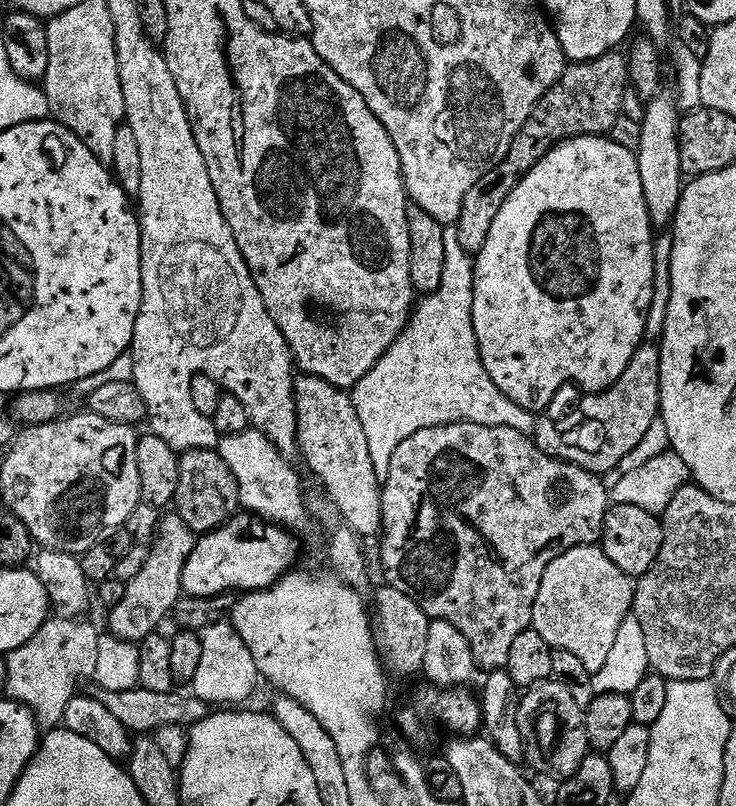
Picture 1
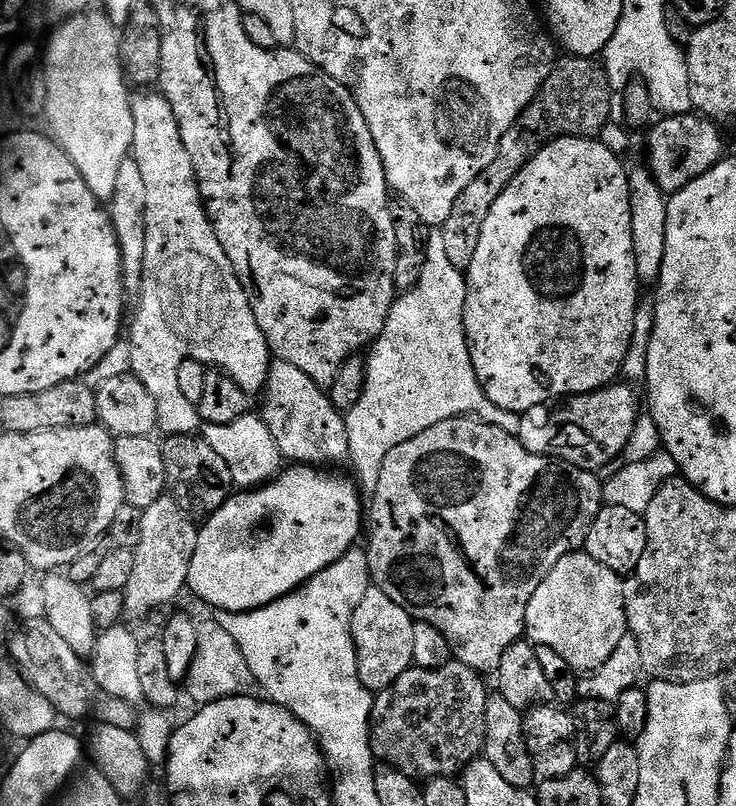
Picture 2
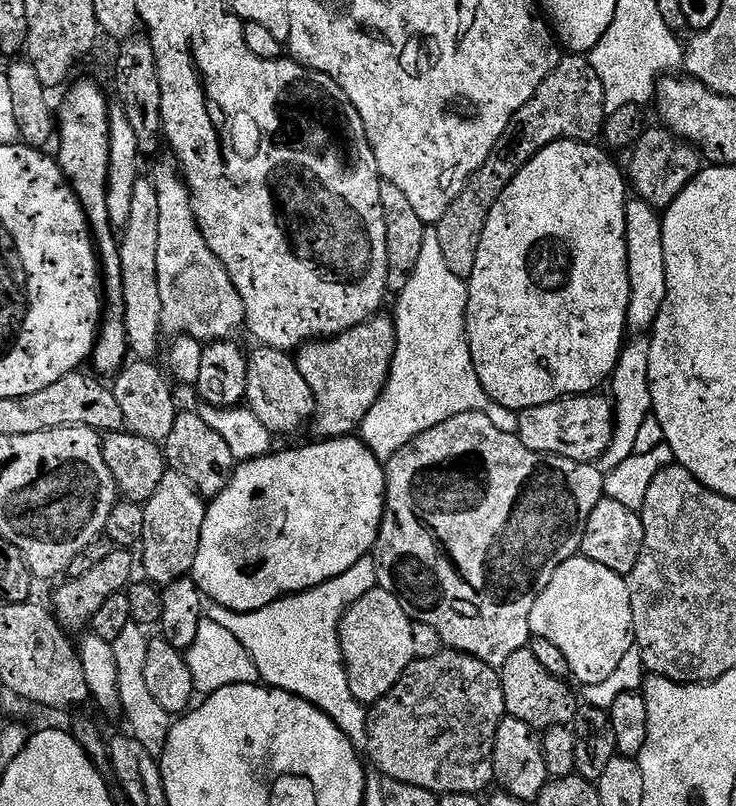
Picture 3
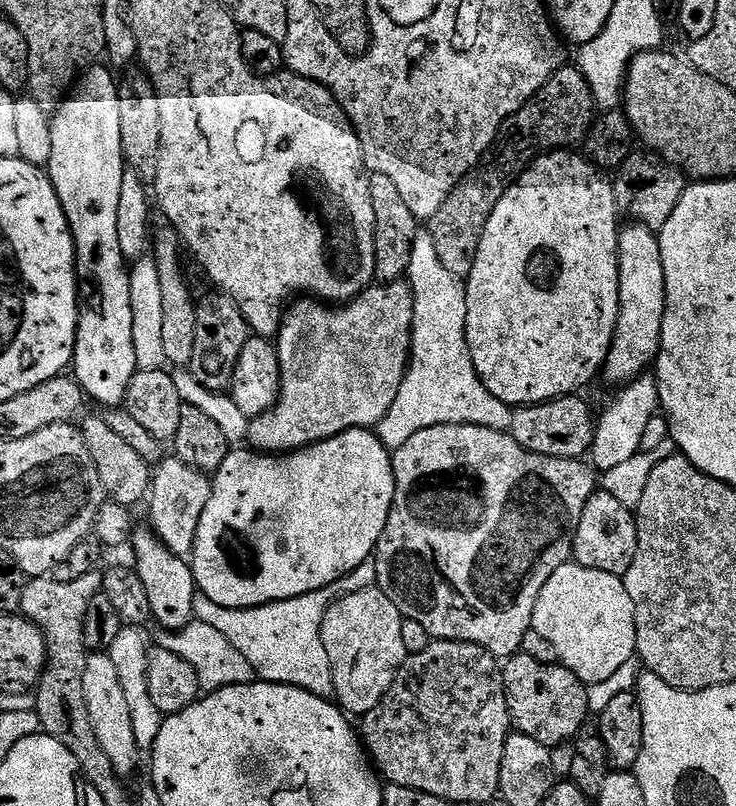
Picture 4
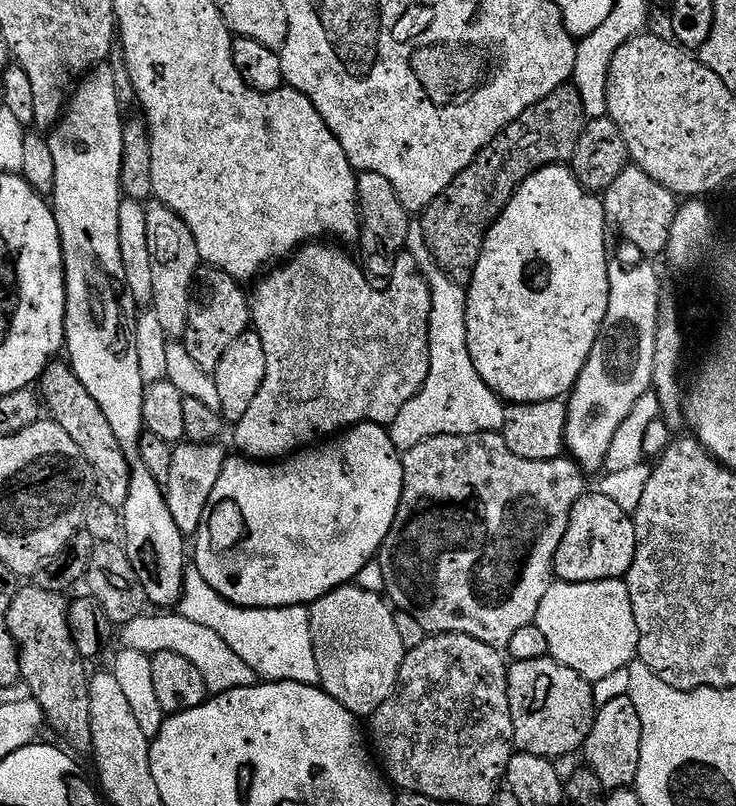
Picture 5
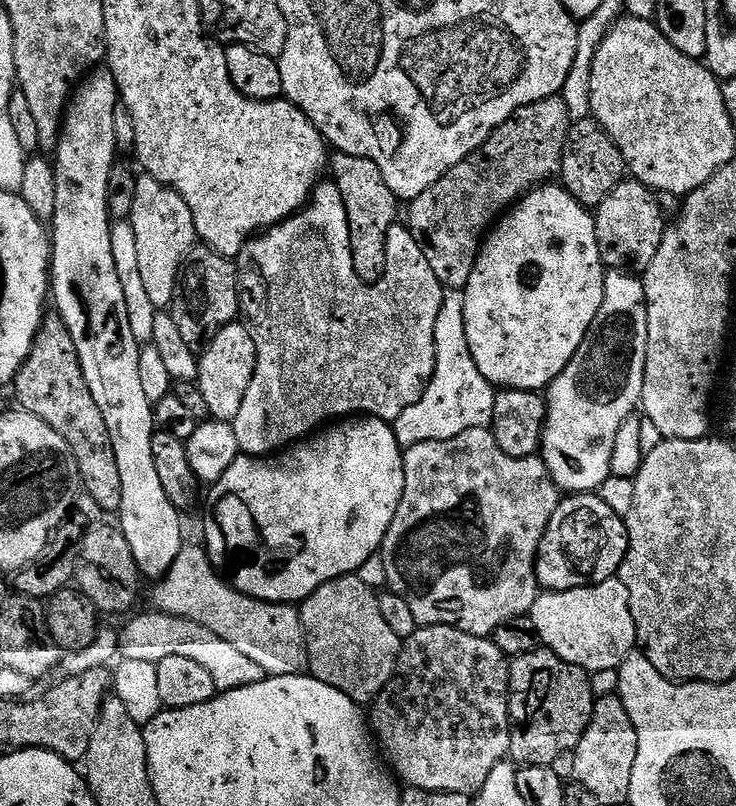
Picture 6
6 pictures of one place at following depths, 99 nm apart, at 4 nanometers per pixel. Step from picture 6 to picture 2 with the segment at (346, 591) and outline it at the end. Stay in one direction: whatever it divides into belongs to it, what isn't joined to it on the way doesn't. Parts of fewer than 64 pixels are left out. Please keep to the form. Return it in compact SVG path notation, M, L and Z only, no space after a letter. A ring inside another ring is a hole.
M374 586L369 588L366 598L358 602L358 610L354 610L352 641L358 658L358 678L362 678L362 686L366 686L366 690L374 694L387 692L391 684L398 682L398 678L413 667L416 624L417 621L406 614L394 598L386 598L386 594Z

